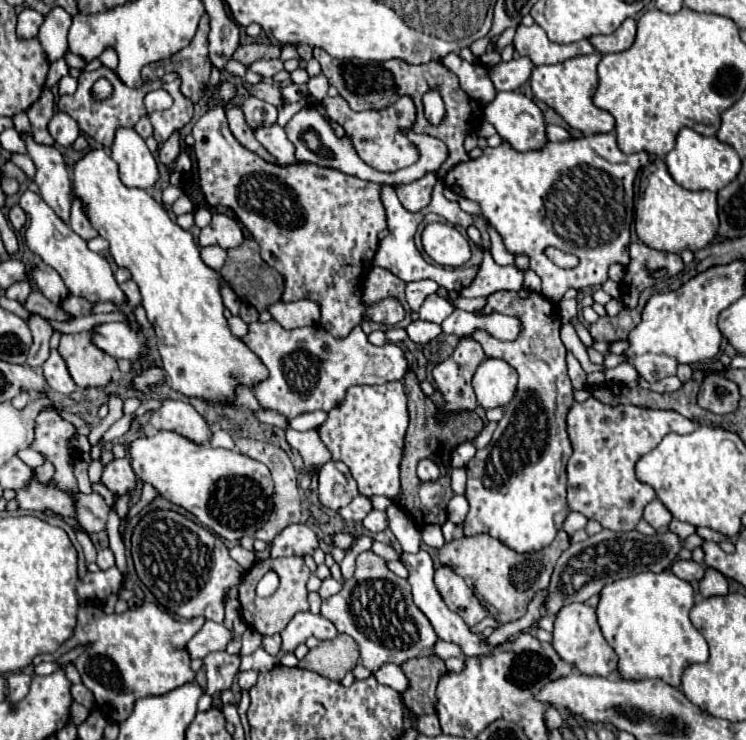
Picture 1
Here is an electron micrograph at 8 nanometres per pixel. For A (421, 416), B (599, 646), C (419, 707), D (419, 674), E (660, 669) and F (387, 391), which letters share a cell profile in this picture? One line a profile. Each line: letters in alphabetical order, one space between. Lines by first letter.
A
B
C D
E
F

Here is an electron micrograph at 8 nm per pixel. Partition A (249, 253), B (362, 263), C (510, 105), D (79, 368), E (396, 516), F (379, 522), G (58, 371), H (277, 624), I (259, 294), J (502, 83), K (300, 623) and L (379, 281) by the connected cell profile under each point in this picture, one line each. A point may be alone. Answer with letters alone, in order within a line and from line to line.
A I
B
C
D
E
F
G
H
J
K
L

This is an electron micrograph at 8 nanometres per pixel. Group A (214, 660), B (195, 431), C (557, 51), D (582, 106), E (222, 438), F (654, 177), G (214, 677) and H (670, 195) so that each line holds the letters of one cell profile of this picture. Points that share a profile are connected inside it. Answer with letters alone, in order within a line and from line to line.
A G
B
C
D
E
F H

